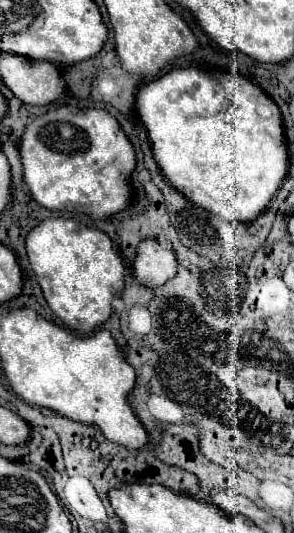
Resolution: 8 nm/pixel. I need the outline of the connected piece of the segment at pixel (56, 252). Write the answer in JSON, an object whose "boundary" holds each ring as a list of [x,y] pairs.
{"boundary":[[[50,218],[30,230],[26,252],[48,306],[68,328],[90,334],[110,318],[112,298],[124,292],[124,262],[104,232],[72,218]]]}

